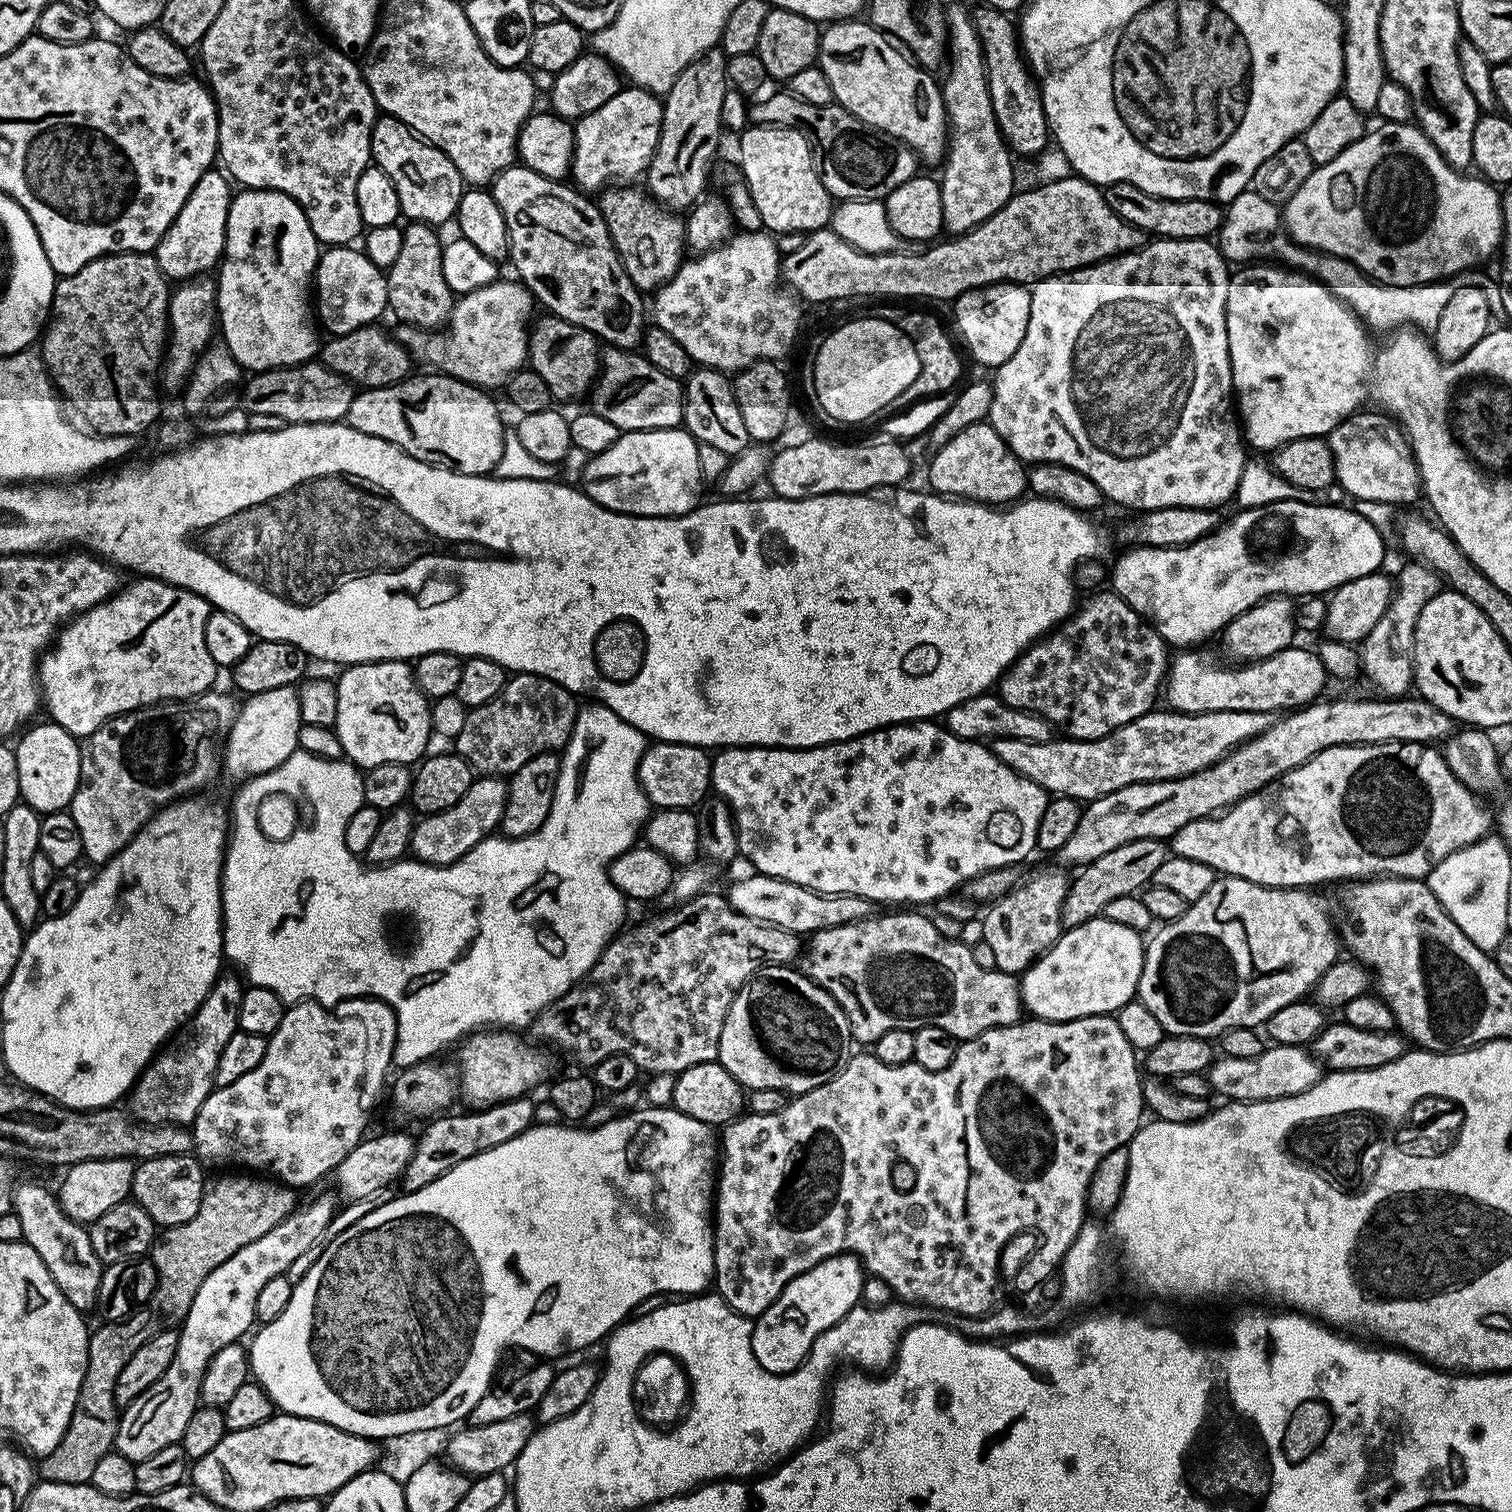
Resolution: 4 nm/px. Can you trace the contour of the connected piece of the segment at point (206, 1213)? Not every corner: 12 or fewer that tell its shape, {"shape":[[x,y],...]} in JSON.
{"shape":[[260,1174],[205,1183],[198,1214],[150,1249],[156,1289],[89,1335],[62,1442],[40,1480],[91,1481],[113,1451],[122,1366],[297,1193]]}

